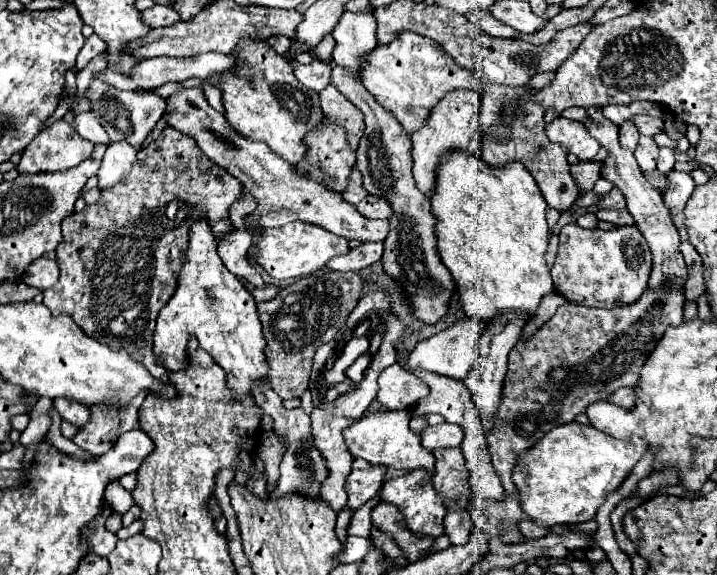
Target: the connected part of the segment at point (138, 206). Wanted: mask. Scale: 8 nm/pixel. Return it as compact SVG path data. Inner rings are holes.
M171 126L165 128L155 142L151 142L145 150L139 150L139 152L137 152L137 162L135 162L131 174L129 174L127 178L123 178L123 182L119 182L119 184L113 186L111 190L101 190L101 200L99 200L97 204L85 206L83 212L71 214L71 216L67 216L67 218L63 220L63 224L61 224L63 240L61 240L59 246L57 246L57 262L59 262L59 268L61 268L61 278L59 278L59 282L57 282L55 286L51 286L51 288L47 288L47 290L43 292L43 296L45 296L43 304L51 310L51 316L61 316L61 314L71 316L89 336L95 336L99 342L103 342L103 338L105 338L105 342L107 342L111 348L125 348L125 350L131 354L131 358L137 360L137 362L141 362L145 368L149 368L149 372L151 372L155 378L165 378L167 370L155 362L155 356L153 356L153 340L151 340L151 338L153 338L155 320L157 320L159 310L171 300L171 296L175 294L175 290L177 290L177 286L179 286L179 284L177 284L177 278L179 278L183 260L187 258L189 230L191 230L191 226L193 226L197 220L205 218L205 220L209 222L209 226L211 226L211 232L213 232L215 240L219 242L219 238L227 236L227 234L233 230L233 224L231 224L231 220L229 220L229 210L231 210L231 206L233 206L235 202L239 202L241 198L243 198L243 186L241 186L241 182L239 182L235 176L231 176L227 170L223 170L221 166L217 166L215 162L211 162L211 160L203 154L203 150L197 146L195 138L191 138L191 136L187 136L187 134L179 132L179 130L173 130ZM139 308L141 308L141 310L147 310L147 318L139 318Z

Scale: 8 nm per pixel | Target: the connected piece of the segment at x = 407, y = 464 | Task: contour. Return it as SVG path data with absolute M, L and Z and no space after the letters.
M407 410L365 412L359 420L353 420L351 428L343 430L343 438L353 456L365 458L371 464L385 464L403 470L427 468L429 472L433 472L435 458L427 448L423 448L421 438L409 430L409 420L411 416Z

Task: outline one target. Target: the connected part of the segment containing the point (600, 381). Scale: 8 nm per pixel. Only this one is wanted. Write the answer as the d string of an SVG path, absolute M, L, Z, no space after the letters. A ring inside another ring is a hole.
M673 278L659 288L647 288L639 298L639 302L627 308L603 310L603 308L585 308L577 304L563 304L557 308L555 316L549 322L545 322L527 342L519 340L515 344L515 348L509 354L509 370L503 382L503 402L499 406L499 414L495 414L495 430L487 440L493 468L499 474L507 494L517 492L511 474L517 464L519 452L535 446L551 428L573 422L573 418L585 412L585 408L591 402L607 400L619 388L635 386L639 382L639 370L647 362L651 350L661 340L661 336L655 334L663 334L667 326L679 326L683 322L683 304L685 304L685 288L681 286L679 278ZM663 296L665 304L651 314L649 308L655 304L655 298Z

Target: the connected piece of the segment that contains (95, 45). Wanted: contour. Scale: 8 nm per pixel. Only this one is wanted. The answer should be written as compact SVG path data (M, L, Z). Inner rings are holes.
M89 36L87 40L85 40L85 46L81 48L81 52L79 52L79 56L77 56L77 70L83 70L97 54L101 54L103 50L105 50L107 46L105 46L105 42L101 42L101 38L99 36Z

